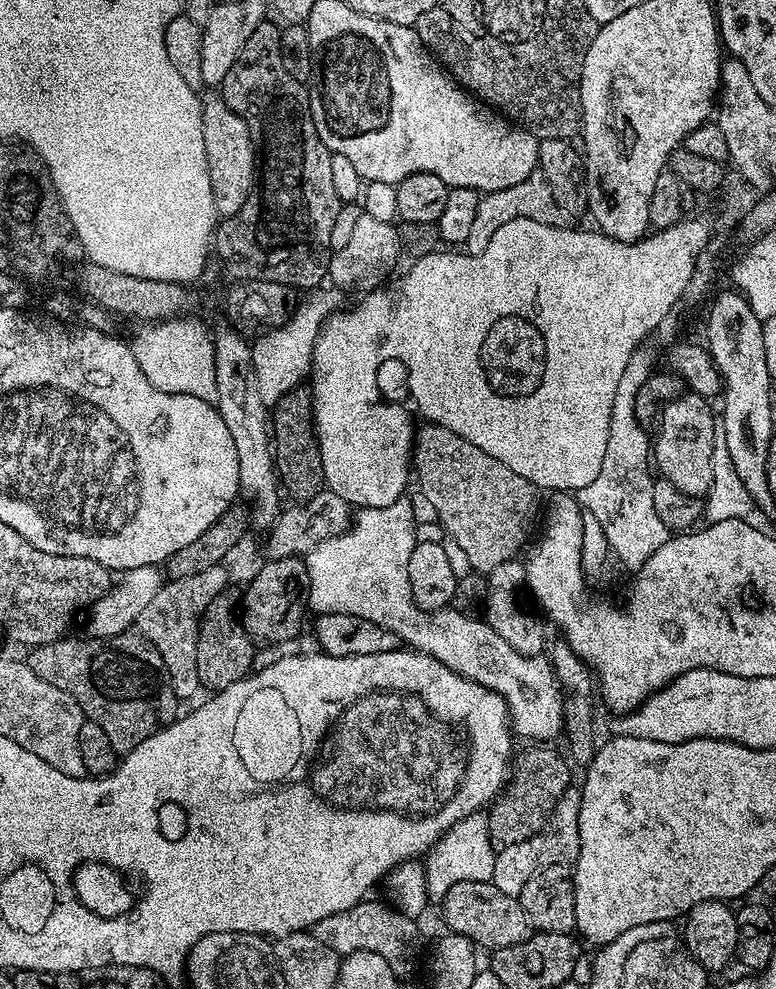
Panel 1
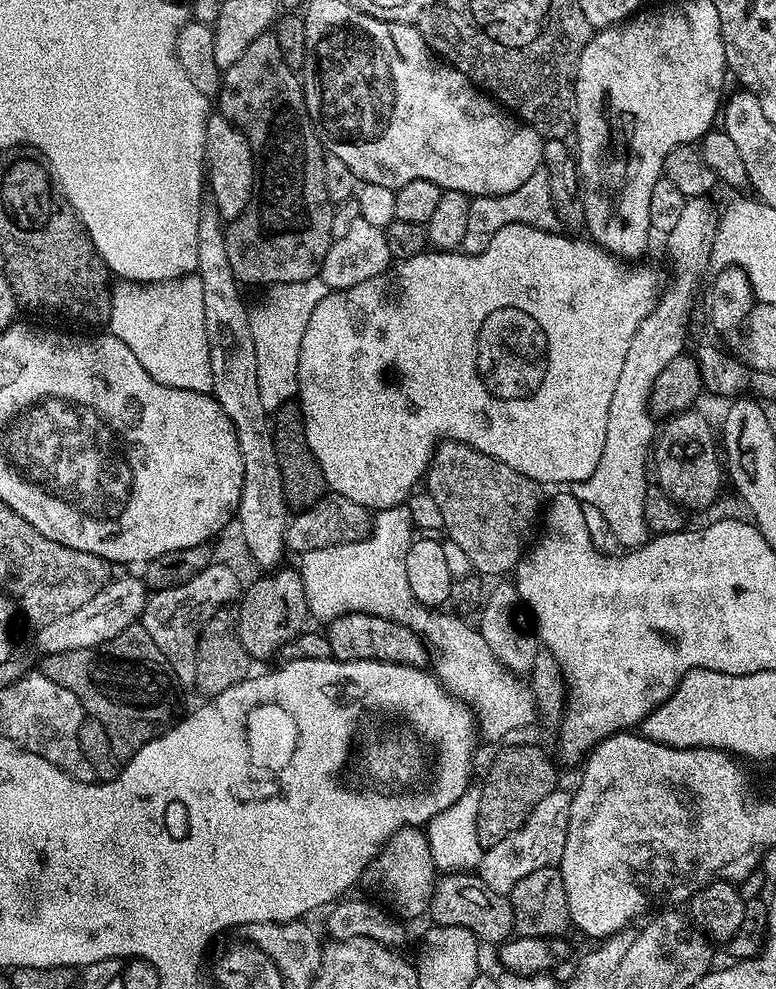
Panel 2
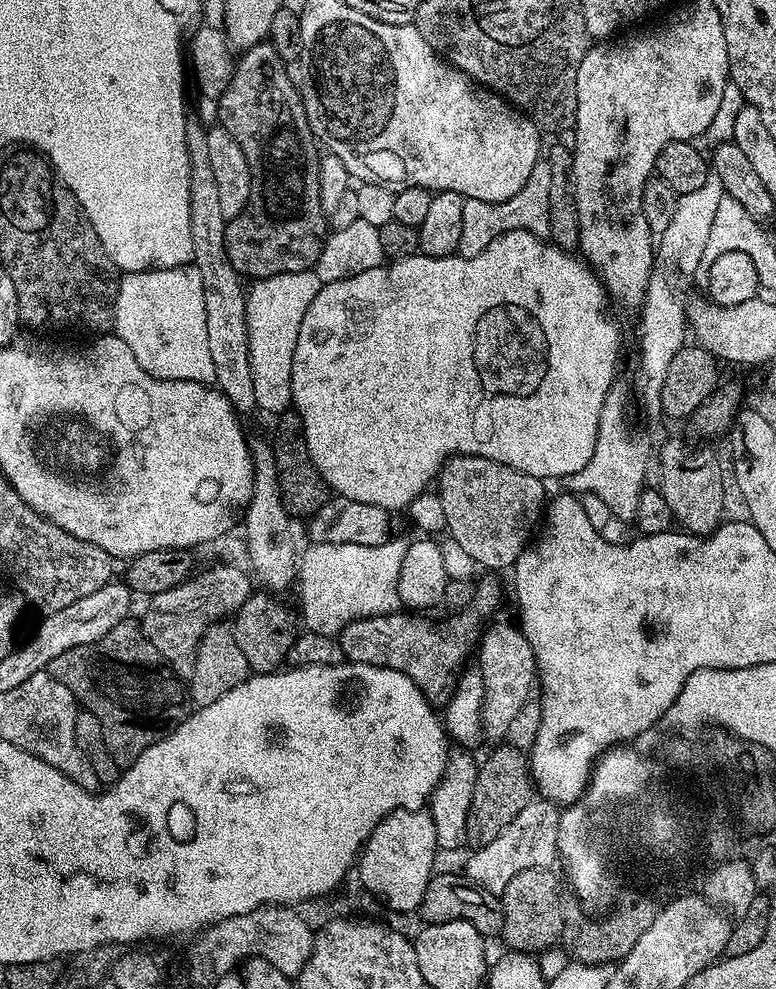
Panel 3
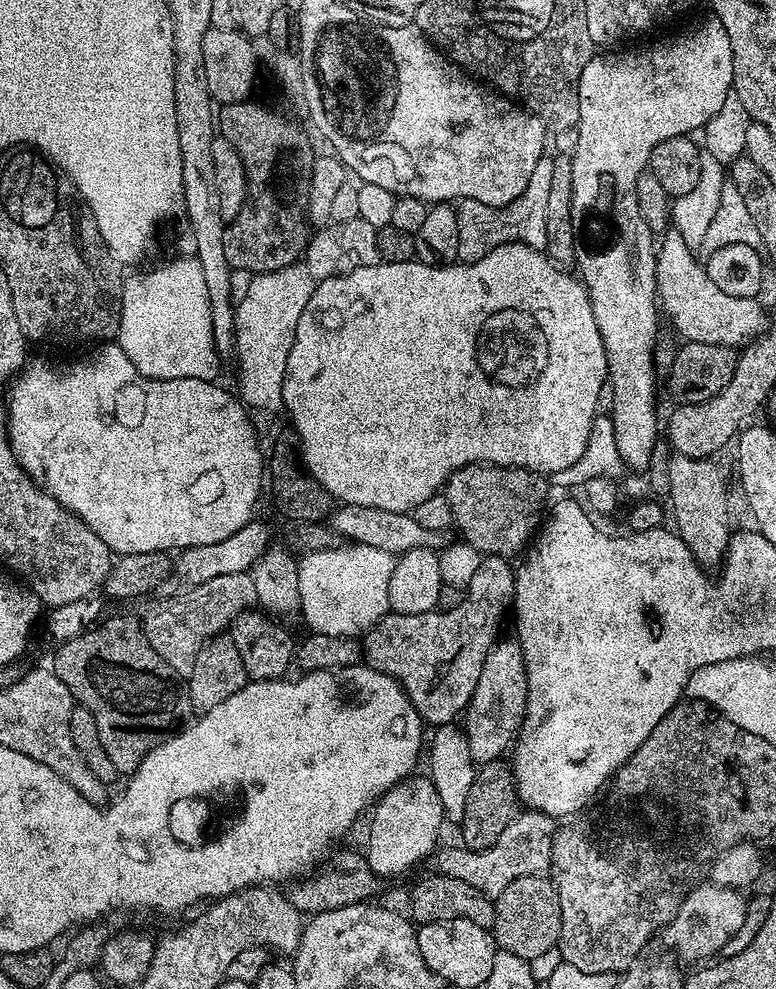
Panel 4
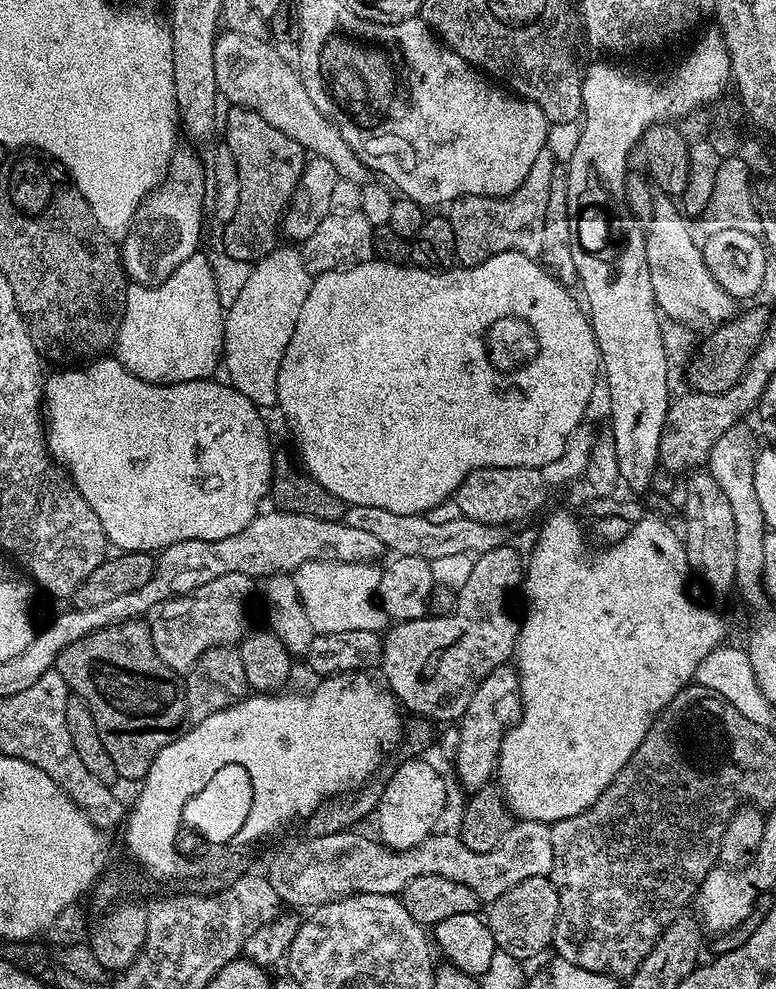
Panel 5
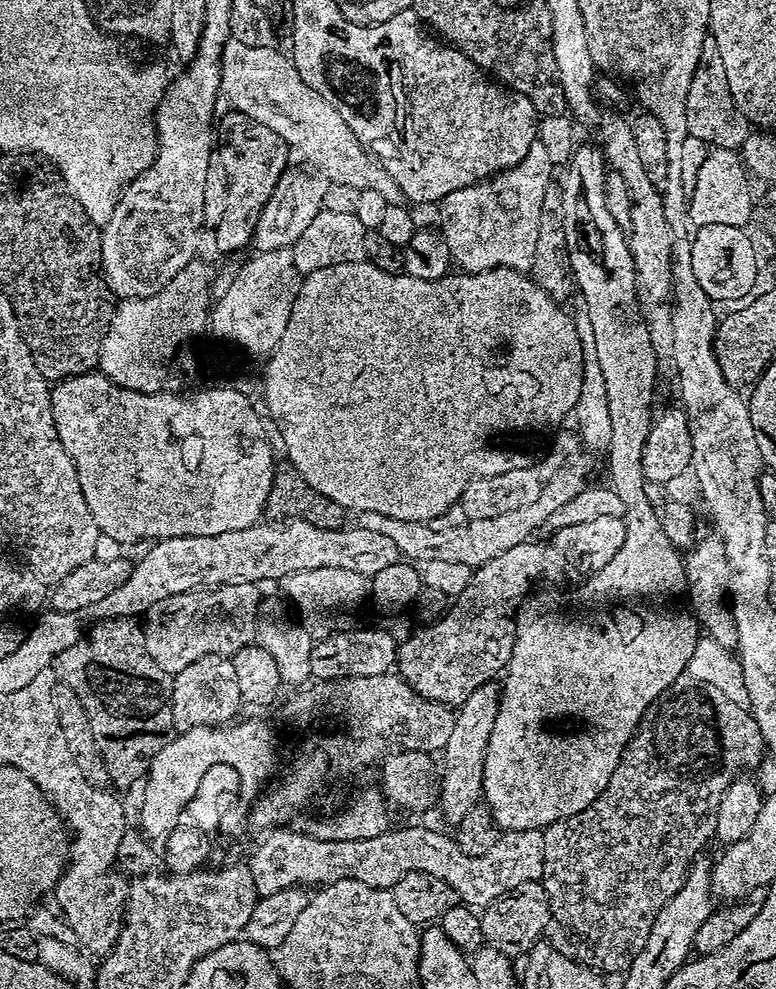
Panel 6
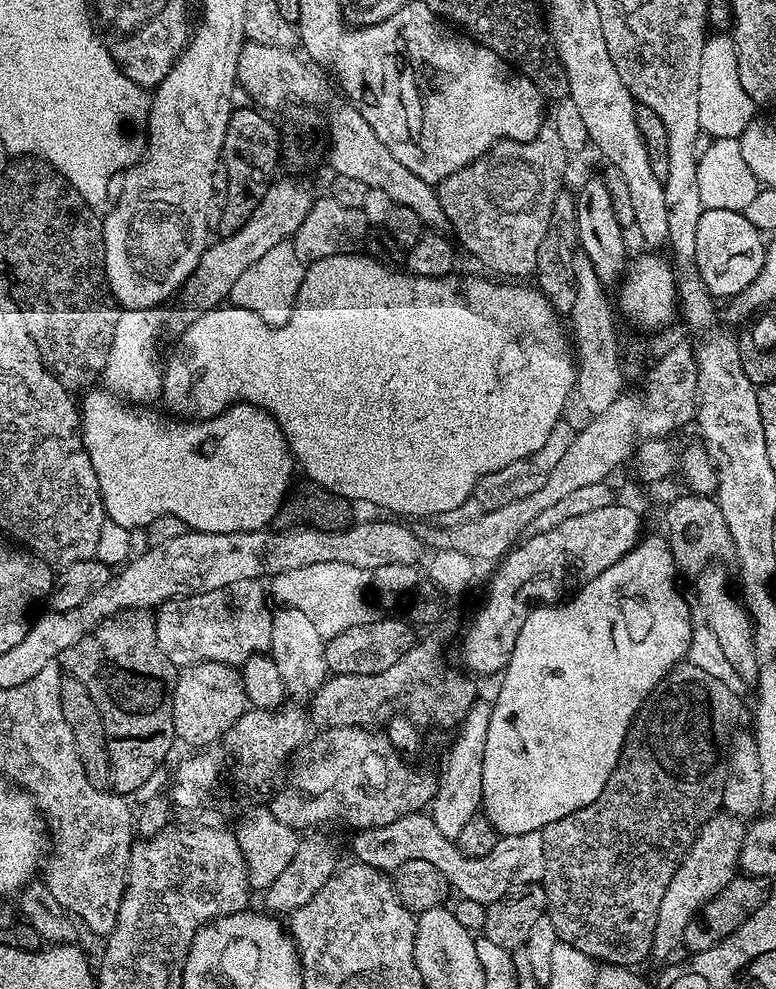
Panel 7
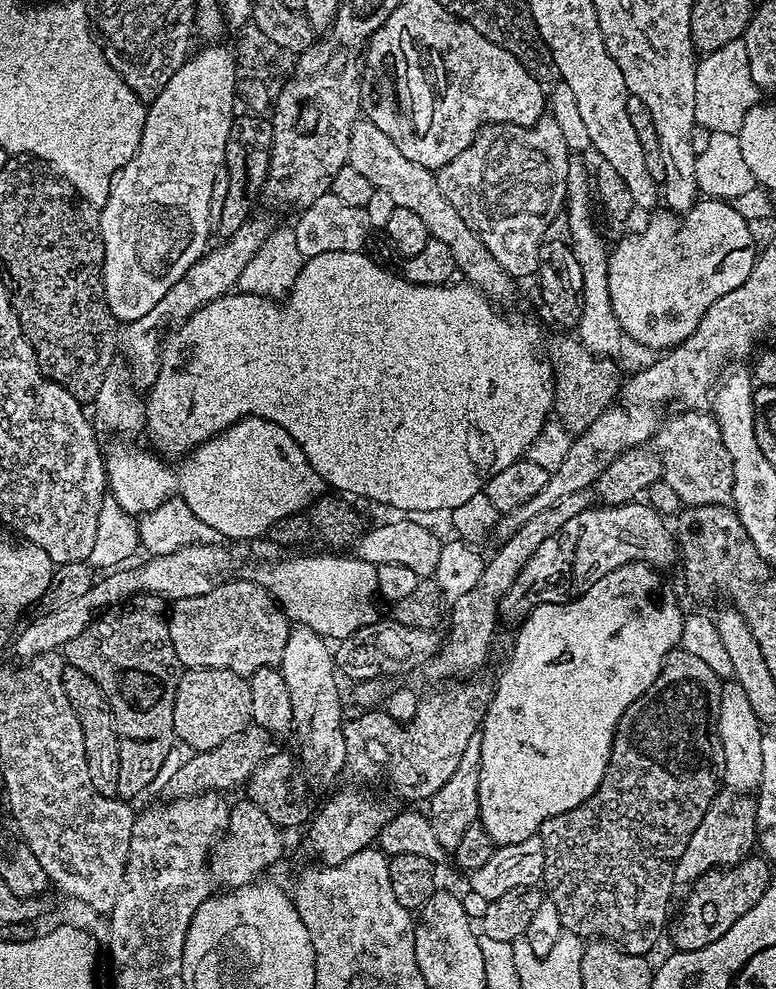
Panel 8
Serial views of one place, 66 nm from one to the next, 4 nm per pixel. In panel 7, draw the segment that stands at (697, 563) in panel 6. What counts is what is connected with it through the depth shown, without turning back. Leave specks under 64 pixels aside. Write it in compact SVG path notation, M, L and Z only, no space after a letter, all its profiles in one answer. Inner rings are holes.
M711 563L695 576L696 604L704 615L703 627L709 628L714 638L718 638L718 646L722 646L726 653L726 662L730 662L730 666L734 666L736 673L746 682L752 682L760 673L760 658L752 641L752 617L743 603L728 593L728 572L723 567L723 563Z

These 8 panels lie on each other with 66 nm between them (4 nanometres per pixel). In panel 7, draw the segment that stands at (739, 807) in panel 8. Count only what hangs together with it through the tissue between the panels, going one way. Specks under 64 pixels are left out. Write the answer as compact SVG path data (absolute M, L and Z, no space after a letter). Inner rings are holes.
M717 814L700 827L688 853L682 858L666 894L662 894L662 906L658 906L658 918L652 939L653 957L667 961L672 951L684 943L684 931L703 913L708 903L737 875L740 851L746 831L745 821L738 816Z

